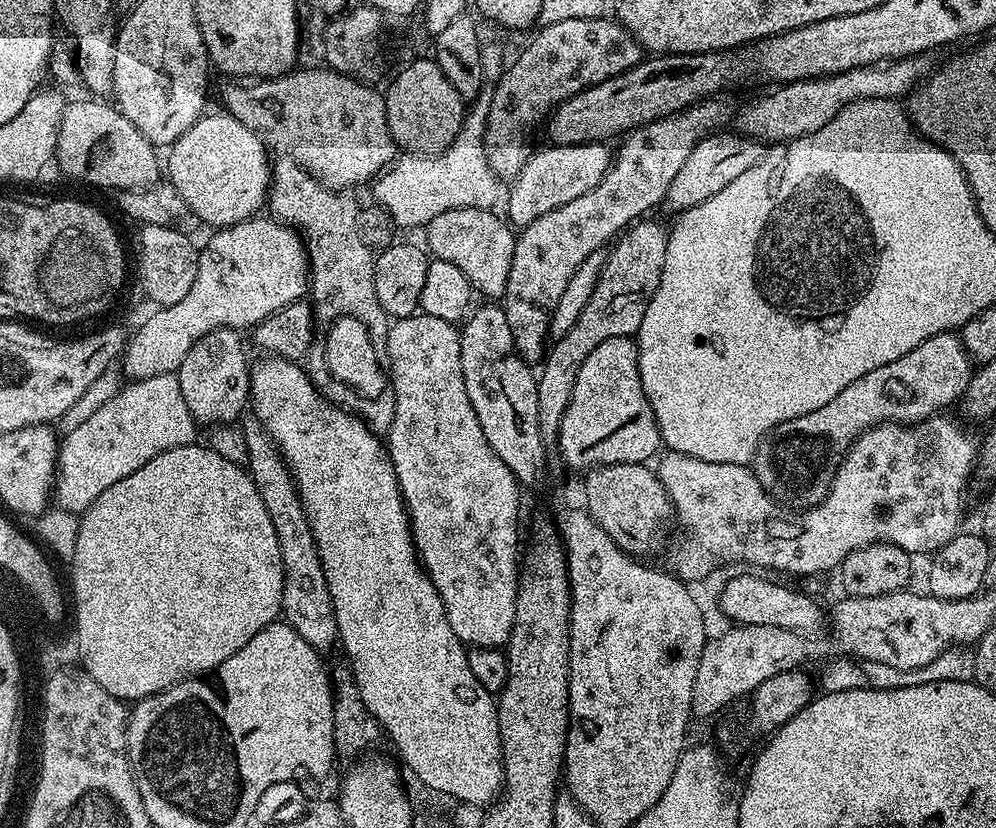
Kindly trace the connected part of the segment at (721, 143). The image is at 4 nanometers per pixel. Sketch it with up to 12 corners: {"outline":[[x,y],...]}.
{"outline":[[736,130],[690,150],[662,201],[672,214],[714,198],[764,157]]}

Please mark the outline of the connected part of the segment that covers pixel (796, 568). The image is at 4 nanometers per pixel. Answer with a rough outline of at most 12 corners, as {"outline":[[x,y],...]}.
{"outline":[[877,425],[796,516],[746,464],[665,451],[673,576],[792,576],[961,531],[978,444]]}

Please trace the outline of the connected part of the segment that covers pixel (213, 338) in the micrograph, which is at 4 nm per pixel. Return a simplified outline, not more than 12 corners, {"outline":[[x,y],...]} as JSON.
{"outline":[[235,328],[190,346],[175,372],[197,425],[231,424],[252,374]]}

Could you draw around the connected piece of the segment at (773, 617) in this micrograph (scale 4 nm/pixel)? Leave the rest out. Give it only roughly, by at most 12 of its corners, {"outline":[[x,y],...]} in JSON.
{"outline":[[732,576],[720,592],[729,621],[813,634],[824,612],[812,596]]}

